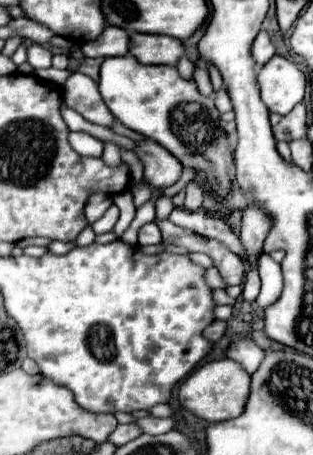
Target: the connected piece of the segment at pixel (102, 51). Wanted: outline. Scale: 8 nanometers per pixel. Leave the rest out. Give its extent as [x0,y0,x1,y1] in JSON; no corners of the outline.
[82,27,130,59]

